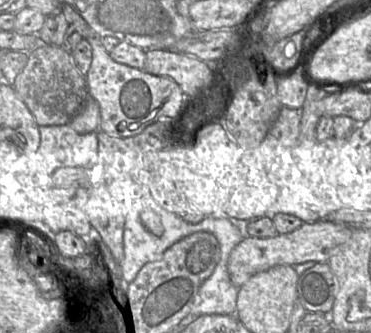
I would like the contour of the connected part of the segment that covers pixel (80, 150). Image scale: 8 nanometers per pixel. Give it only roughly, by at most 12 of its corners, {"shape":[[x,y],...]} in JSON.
{"shape":[[40,126],[28,175],[98,163],[96,132]]}

